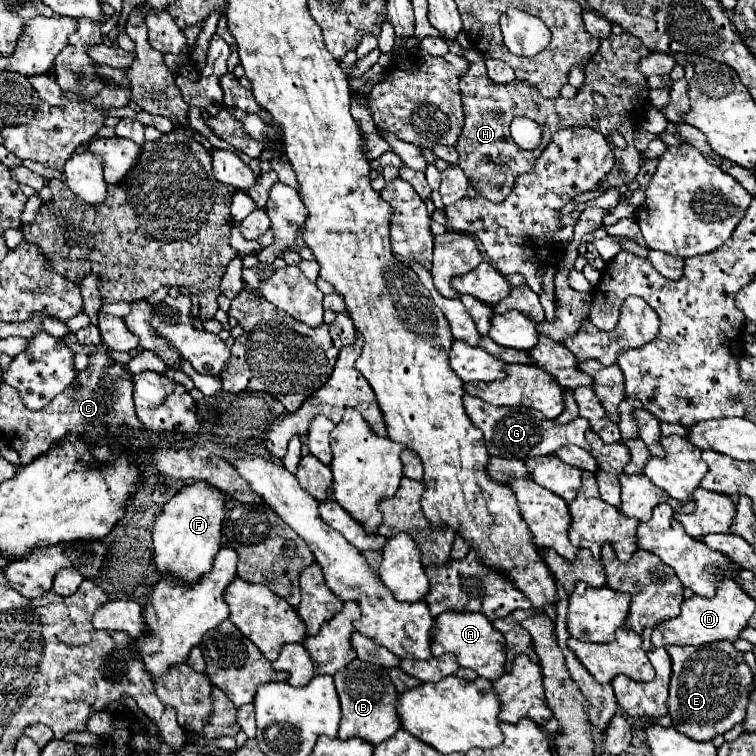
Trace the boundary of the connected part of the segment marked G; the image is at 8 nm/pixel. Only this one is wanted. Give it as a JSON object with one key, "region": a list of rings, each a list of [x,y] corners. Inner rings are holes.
{"region":[[[464,394],[464,408],[466,408],[466,414],[472,420],[472,424],[484,432],[484,442],[486,442],[490,456],[526,460],[532,456],[552,454],[554,450],[558,450],[558,446],[566,446],[566,444],[576,444],[584,450],[588,450],[588,446],[590,446],[584,438],[584,432],[590,428],[590,424],[586,422],[586,418],[580,418],[580,416],[570,420],[568,424],[556,424],[554,420],[542,418],[542,414],[538,414],[532,408],[490,406],[482,400],[476,400],[470,394]]]}

